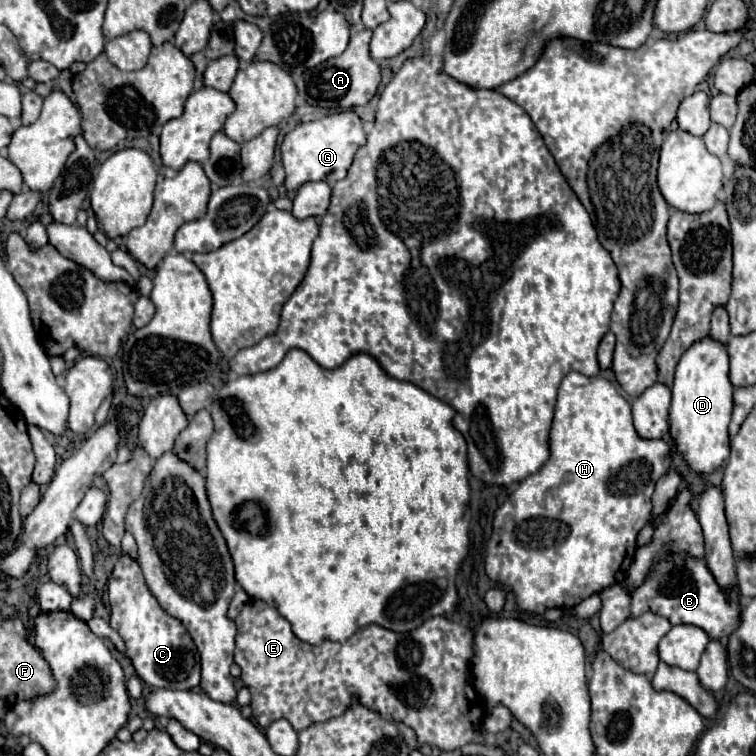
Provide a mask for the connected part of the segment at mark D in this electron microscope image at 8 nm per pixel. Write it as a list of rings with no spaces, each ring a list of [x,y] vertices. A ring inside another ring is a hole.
[[[711,337],[695,341],[695,345],[691,345],[677,363],[675,383],[671,391],[671,437],[689,467],[701,475],[707,475],[729,457],[727,425],[731,421],[733,409],[733,385],[729,381],[727,345],[711,341]]]

